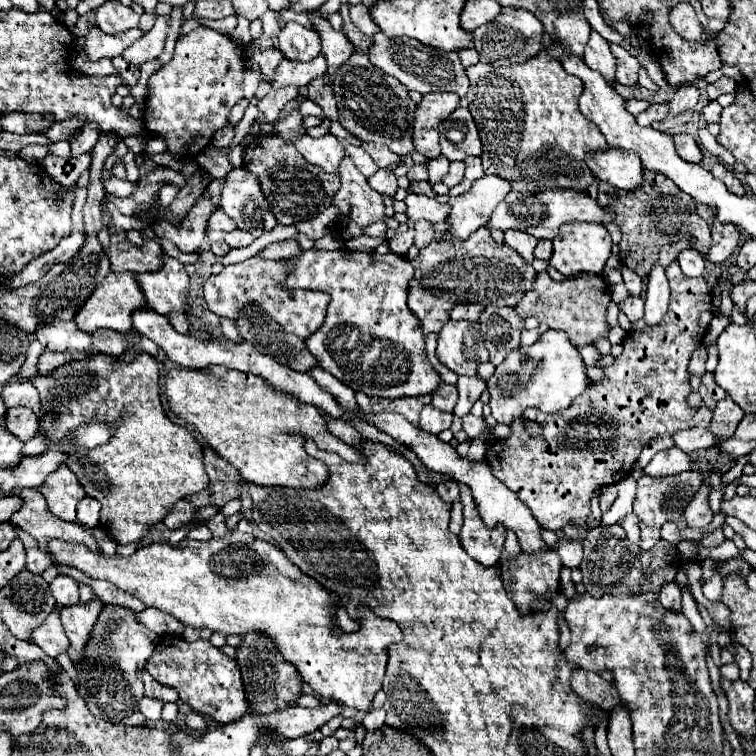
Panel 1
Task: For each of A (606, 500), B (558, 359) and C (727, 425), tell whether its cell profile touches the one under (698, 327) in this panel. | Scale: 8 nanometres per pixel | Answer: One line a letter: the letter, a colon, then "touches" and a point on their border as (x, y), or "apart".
A: touches (608, 484)
B: touches (549, 412)
C: touches (711, 418)

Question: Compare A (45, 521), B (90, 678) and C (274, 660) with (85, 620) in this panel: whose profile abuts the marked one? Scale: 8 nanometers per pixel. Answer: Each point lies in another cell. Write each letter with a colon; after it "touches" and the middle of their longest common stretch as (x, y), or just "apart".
A: apart
B: touches (89, 634)
C: apart

